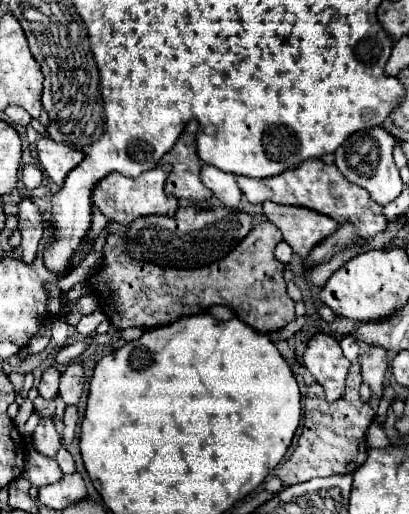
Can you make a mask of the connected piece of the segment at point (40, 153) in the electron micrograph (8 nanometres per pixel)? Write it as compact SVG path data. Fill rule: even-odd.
M41 136L37 140L37 158L41 168L45 170L45 174L57 184L61 186L65 176L69 174L71 168L75 168L81 160L83 160L83 152L81 150L73 150L65 144L57 144L55 140Z

